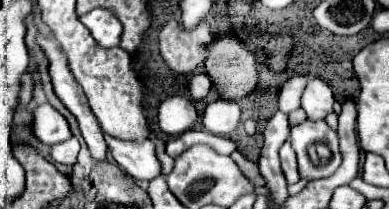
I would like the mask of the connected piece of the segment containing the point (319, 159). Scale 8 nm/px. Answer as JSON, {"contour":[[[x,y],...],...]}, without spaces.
{"contour":[[[325,119],[303,123],[291,129],[291,145],[297,155],[301,177],[323,179],[333,175],[341,165],[337,131]]]}

